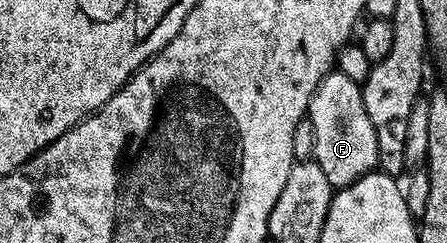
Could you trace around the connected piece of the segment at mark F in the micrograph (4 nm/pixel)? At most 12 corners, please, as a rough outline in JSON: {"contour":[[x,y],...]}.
{"contour":[[330,72],[315,88],[312,161],[334,188],[379,166],[359,83]]}

